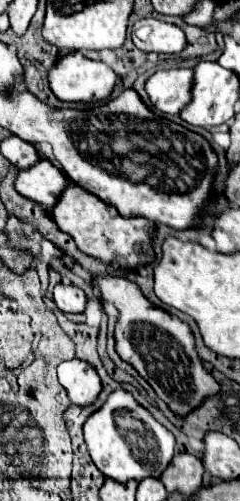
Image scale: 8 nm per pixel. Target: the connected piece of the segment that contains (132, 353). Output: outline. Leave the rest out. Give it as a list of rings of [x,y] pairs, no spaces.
[[[95,277],[93,285],[99,289],[103,301],[113,303],[121,315],[115,327],[117,353],[123,361],[131,363],[137,373],[155,389],[155,393],[173,409],[185,417],[211,393],[219,393],[219,383],[203,369],[203,363],[195,351],[193,333],[187,323],[169,315],[167,311],[151,305],[139,287],[123,277]]]

